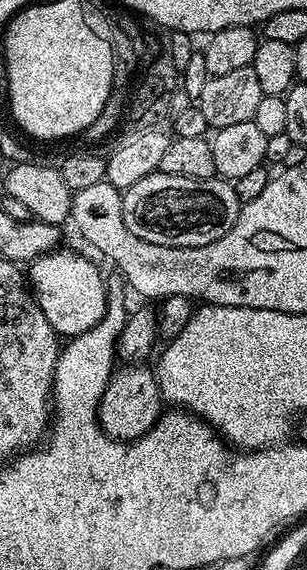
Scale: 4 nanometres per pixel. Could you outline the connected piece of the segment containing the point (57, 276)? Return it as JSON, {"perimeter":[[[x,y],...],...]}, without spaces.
{"perimeter":[[[65,247],[43,253],[29,262],[28,285],[40,311],[44,311],[44,319],[48,319],[59,338],[69,339],[96,327],[108,312],[106,285],[102,282],[101,271],[88,258],[69,253]]]}

